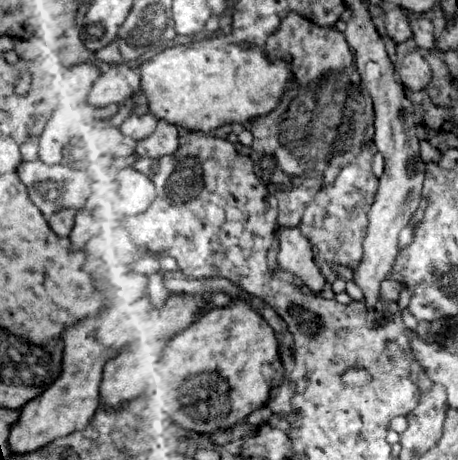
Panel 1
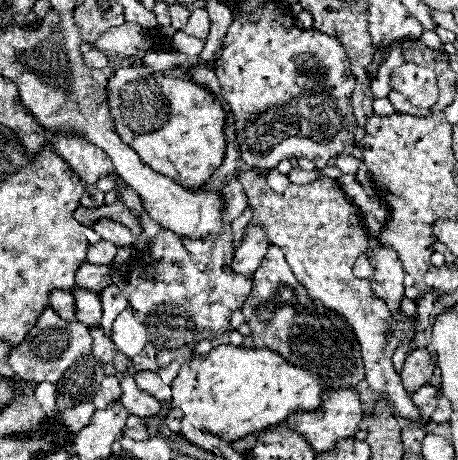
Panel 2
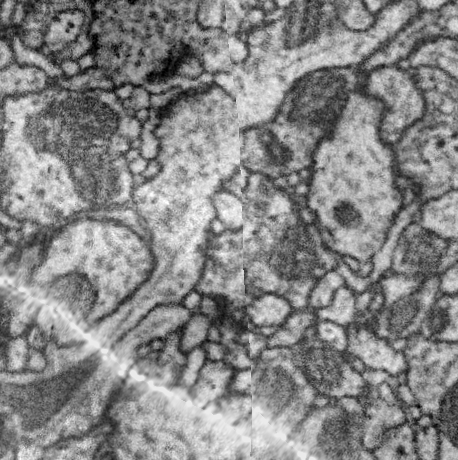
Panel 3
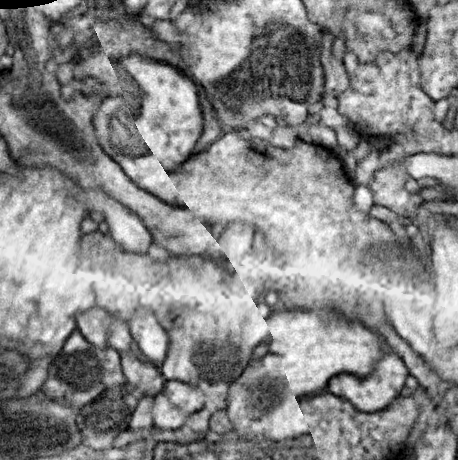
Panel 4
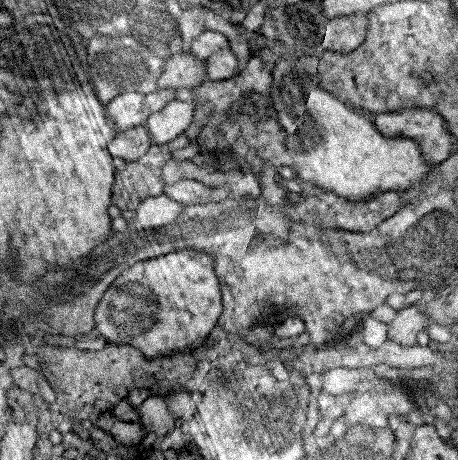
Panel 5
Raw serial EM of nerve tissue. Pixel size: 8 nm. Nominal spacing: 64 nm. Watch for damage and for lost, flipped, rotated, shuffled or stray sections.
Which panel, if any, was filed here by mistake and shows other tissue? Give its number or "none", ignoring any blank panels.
none

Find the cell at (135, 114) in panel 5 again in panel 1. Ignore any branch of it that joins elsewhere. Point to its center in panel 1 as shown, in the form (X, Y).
(61, 223)

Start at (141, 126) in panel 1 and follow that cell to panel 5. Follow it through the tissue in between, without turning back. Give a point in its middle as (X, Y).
(204, 44)

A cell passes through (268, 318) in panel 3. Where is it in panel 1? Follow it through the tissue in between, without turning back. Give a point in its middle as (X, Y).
(137, 191)

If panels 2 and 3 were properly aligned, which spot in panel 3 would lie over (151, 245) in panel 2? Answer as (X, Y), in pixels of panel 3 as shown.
(206, 303)

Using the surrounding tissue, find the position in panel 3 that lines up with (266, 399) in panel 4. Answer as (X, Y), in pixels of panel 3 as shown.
(349, 214)

